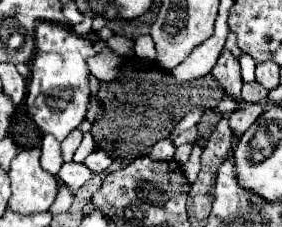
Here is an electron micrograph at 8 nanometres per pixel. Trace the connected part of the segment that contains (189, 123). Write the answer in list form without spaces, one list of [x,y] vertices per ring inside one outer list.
[[[193,109],[193,111],[187,113],[185,117],[175,126],[170,134],[170,137],[174,139],[182,131],[195,127],[195,125],[199,123],[199,119],[201,119],[201,113],[203,113],[203,111],[199,111],[199,109]]]

